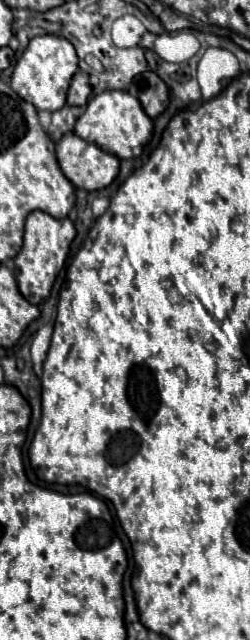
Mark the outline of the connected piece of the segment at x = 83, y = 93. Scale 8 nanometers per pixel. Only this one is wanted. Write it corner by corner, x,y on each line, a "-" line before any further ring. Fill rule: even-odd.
77,71
71,81
71,87
69,87
67,105
69,107
83,107
89,101
91,93
93,93
93,89
89,83
89,75
85,71

